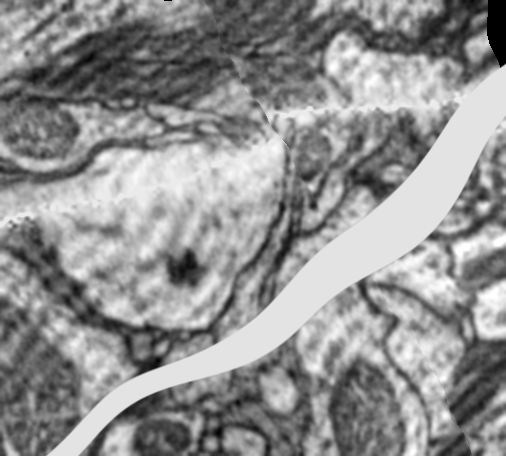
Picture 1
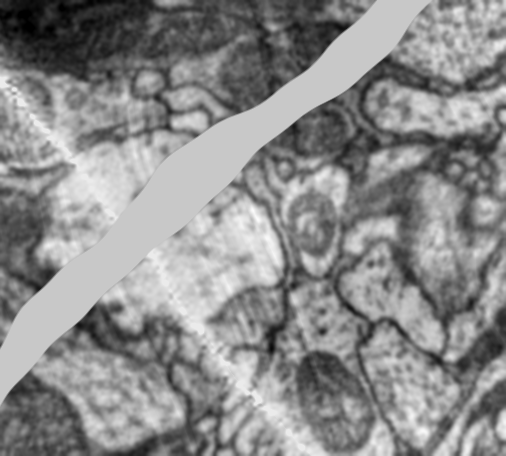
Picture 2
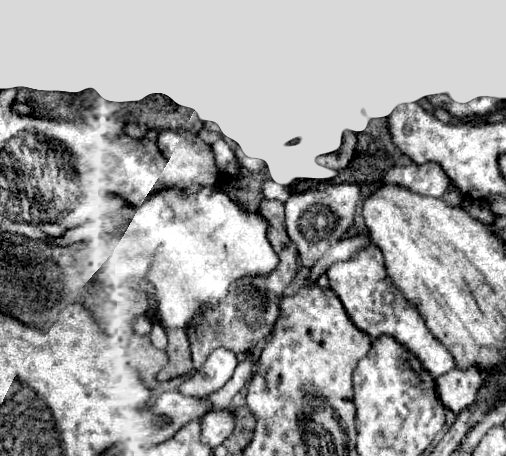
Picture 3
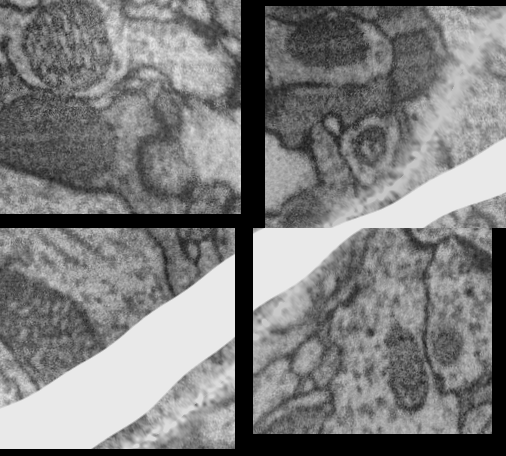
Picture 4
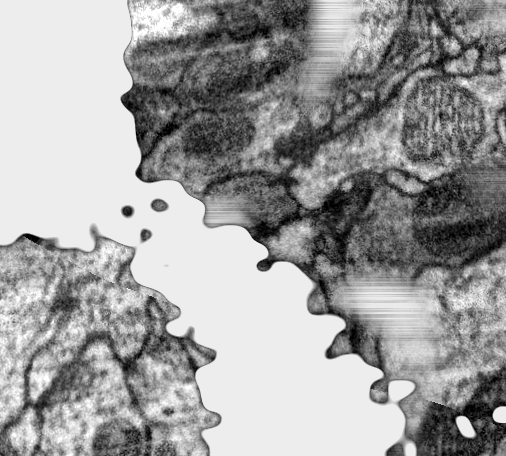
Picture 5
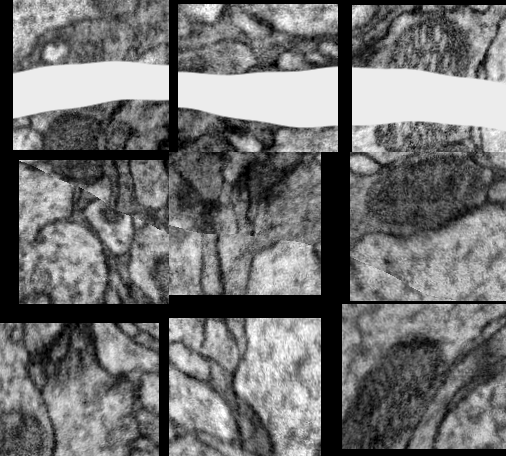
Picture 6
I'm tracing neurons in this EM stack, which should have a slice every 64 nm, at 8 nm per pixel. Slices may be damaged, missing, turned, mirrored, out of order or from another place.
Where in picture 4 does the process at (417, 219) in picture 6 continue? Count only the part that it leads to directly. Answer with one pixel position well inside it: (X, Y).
(64, 141)

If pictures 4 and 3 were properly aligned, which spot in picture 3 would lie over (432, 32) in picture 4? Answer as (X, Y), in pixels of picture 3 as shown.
(396, 135)

